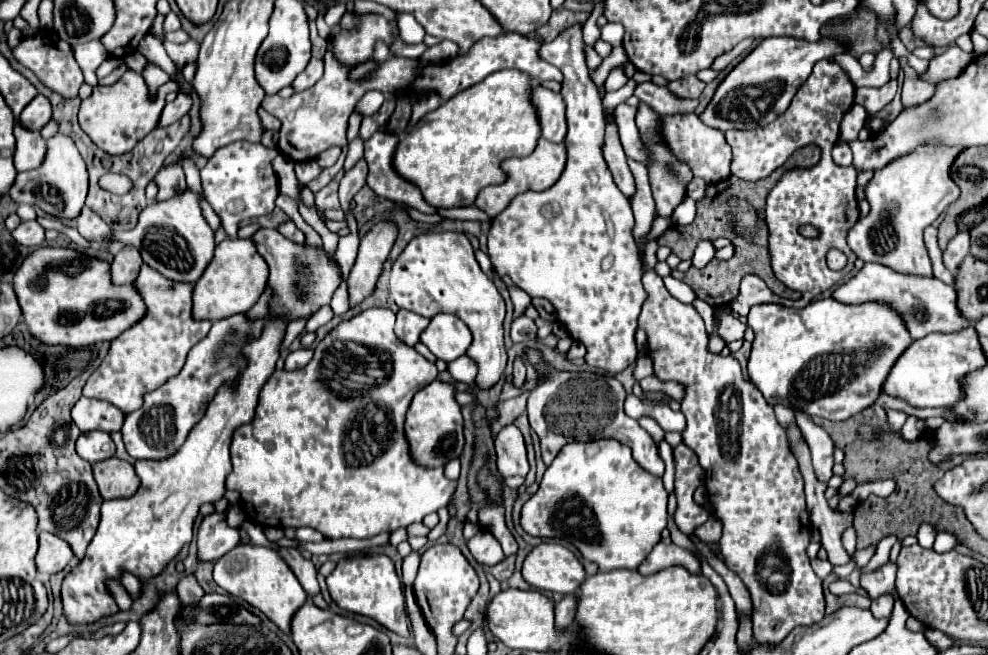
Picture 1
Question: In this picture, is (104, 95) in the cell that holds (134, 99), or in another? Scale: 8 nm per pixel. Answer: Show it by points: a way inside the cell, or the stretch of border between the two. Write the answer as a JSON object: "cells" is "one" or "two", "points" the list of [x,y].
{"cells":"one","points":[[119,98]]}

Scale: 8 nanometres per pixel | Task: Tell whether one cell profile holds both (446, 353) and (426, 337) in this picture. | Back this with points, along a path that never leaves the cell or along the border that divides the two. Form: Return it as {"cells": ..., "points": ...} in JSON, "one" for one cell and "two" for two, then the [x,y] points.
{"cells":"one","points":[[435,348]]}

